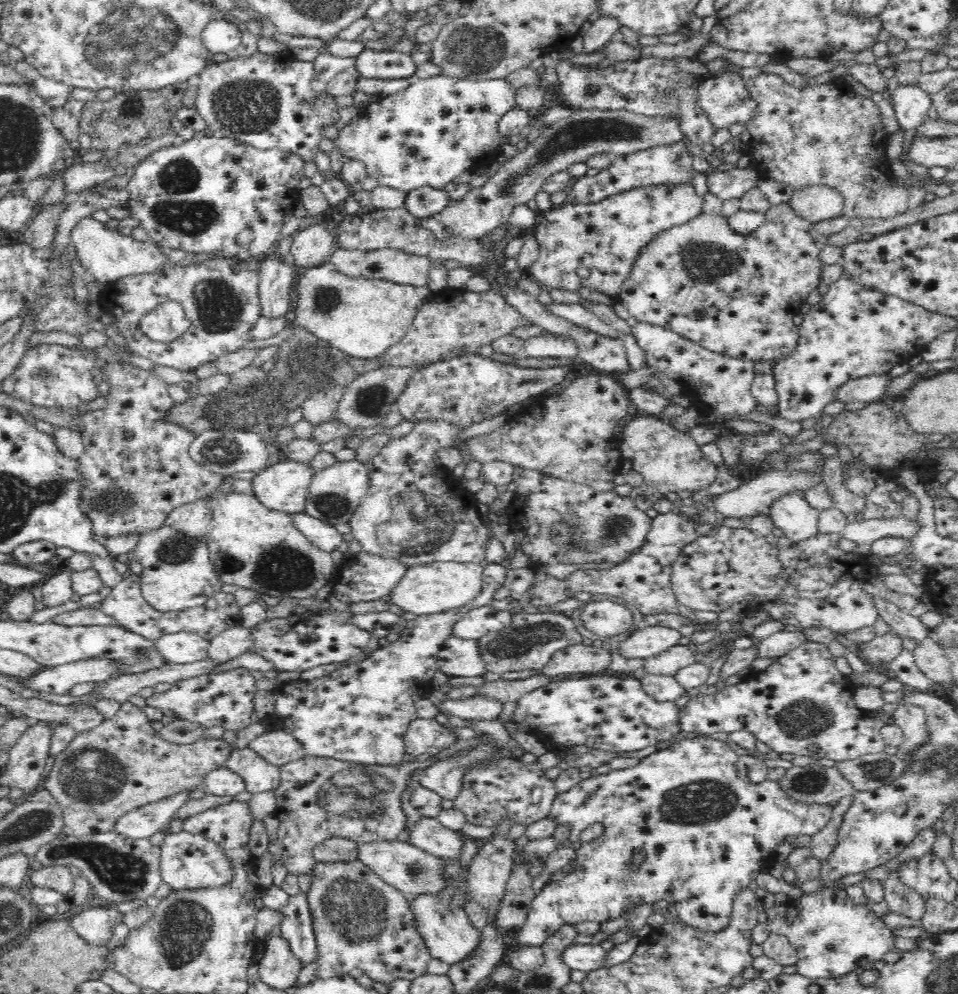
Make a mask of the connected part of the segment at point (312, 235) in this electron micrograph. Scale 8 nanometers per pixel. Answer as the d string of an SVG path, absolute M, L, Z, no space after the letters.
M323 220L304 230L299 229L293 235L289 252L293 266L303 271L326 262L327 256L336 247L334 237L328 230L328 222Z

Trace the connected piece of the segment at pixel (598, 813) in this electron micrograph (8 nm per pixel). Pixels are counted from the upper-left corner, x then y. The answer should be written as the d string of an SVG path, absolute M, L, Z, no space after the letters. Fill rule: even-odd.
M689 735L685 739L678 741L671 747L661 749L641 759L636 766L623 768L620 770L611 770L608 774L594 774L586 780L578 782L576 786L572 786L568 792L556 795L548 818L556 823L556 827L566 827L569 830L569 838L571 842L579 839L580 833L588 827L599 823L604 827L604 832L599 838L590 843L582 843L579 850L576 851L574 859L574 868L565 873L563 878L556 882L548 882L540 892L536 893L535 898L531 901L531 907L527 914L527 920L518 934L517 946L540 946L546 938L552 936L562 926L576 925L580 922L602 923L608 920L619 920L623 918L630 910L641 904L653 904L658 900L666 900L670 909L676 909L678 912L677 921L682 922L692 929L702 931L702 933L718 933L728 928L731 922L731 914L733 910L734 898L736 894L743 888L746 888L752 880L754 880L760 872L762 865L765 865L765 860L770 854L775 854L776 849L784 844L789 837L810 836L818 834L832 820L832 806L830 805L806 805L796 803L786 793L780 789L778 782L773 782L766 779L762 783L752 783L738 777L738 762L739 755L734 753L734 746L727 745L727 739L723 736L710 735ZM640 851L644 855L644 860L634 865L635 853Z

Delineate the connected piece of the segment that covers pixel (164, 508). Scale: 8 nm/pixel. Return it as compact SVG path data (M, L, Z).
M110 360L102 370L106 381L106 404L96 410L80 410L84 454L77 458L75 470L79 472L79 510L91 522L92 533L98 536L118 537L135 534L140 537L150 530L158 530L165 525L169 514L200 498L212 495L226 482L228 475L208 470L196 462L189 454L196 435L190 427L168 421L166 416L175 405L170 397L167 383L158 380L148 370L133 364Z

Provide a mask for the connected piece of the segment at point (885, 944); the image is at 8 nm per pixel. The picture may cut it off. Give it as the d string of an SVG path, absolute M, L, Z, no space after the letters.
M825 887L813 893L804 893L792 904L774 904L768 908L767 924L770 933L789 938L790 944L798 951L797 973L810 978L839 977L856 967L865 969L868 962L882 960L882 957L896 950L895 938L882 919L878 919L867 907L865 900L855 902L845 889Z

